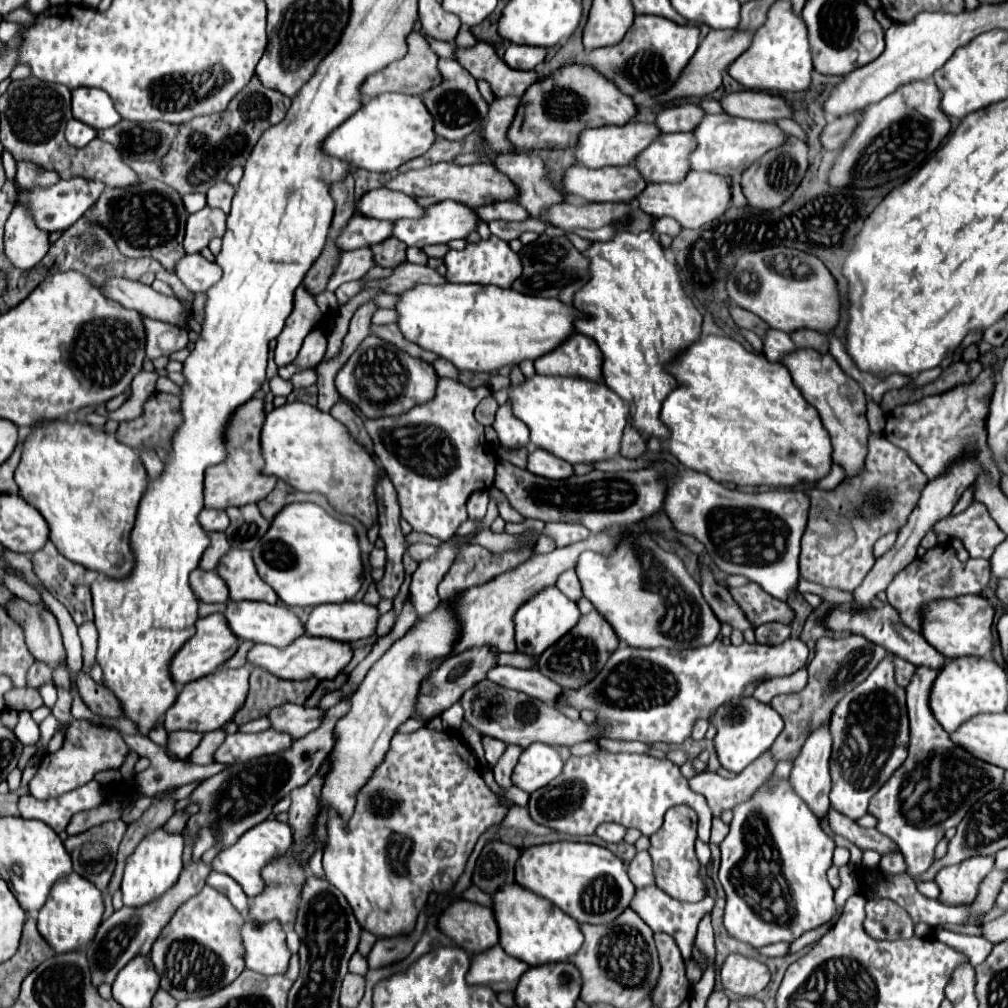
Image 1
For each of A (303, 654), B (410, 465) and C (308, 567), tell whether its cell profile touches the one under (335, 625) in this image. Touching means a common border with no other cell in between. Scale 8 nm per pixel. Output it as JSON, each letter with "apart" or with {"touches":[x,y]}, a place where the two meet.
{"A":{"touches":[325,637]},"B":"apart","C":{"touches":[331,602]}}

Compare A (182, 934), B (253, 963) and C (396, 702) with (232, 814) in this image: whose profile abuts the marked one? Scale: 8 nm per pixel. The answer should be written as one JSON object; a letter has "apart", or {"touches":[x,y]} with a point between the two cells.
{"A":"apart","B":"apart","C":{"touches":[336,724]}}

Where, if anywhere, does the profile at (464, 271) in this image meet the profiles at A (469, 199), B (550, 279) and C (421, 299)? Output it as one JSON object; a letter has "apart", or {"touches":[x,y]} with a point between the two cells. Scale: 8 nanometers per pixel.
{"A":"apart","B":{"touches":[520,272]},"C":{"touches":[478,283]}}

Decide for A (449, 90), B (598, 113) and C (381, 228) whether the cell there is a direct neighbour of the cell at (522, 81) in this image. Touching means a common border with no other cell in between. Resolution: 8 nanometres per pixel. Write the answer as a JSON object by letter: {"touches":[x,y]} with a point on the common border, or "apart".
{"A":{"touches":[465,70]},"B":{"touches":[528,87]},"C":"apart"}

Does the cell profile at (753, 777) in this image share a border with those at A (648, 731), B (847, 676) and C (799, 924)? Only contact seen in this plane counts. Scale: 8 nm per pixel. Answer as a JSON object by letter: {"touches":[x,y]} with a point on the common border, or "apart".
{"A":"apart","B":{"touches":[773,755]},"C":{"touches":[753,793]}}

